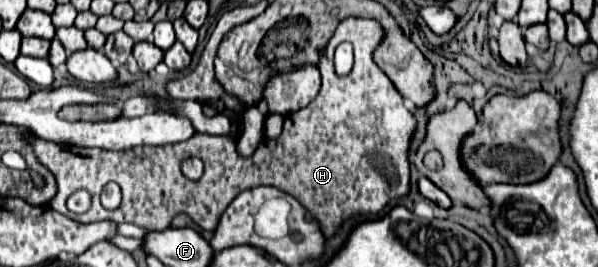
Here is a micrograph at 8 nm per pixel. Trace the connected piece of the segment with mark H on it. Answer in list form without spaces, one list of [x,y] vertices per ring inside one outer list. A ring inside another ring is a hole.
[[[346,18],[340,22],[318,60],[322,94],[310,106],[288,114],[282,134],[276,140],[262,140],[248,158],[238,154],[236,136],[230,134],[210,136],[196,132],[180,144],[166,144],[164,148],[134,146],[120,152],[30,138],[28,144],[34,148],[38,162],[56,178],[58,192],[48,202],[48,208],[82,224],[112,220],[130,222],[146,230],[168,228],[172,218],[184,212],[202,230],[214,230],[222,210],[240,192],[256,186],[274,186],[294,196],[326,236],[334,234],[350,216],[378,214],[392,198],[408,192],[408,144],[416,124],[394,84],[372,60],[378,40],[382,40],[382,28],[374,20]],[[340,42],[354,46],[354,68],[348,76],[334,74],[332,58]],[[188,156],[204,160],[204,174],[196,182],[184,178],[180,172],[180,162]],[[106,182],[116,182],[122,190],[122,204],[116,210],[106,210],[100,204],[100,190]],[[80,188],[92,196],[92,206],[84,216],[72,214],[66,208],[68,196]]]

